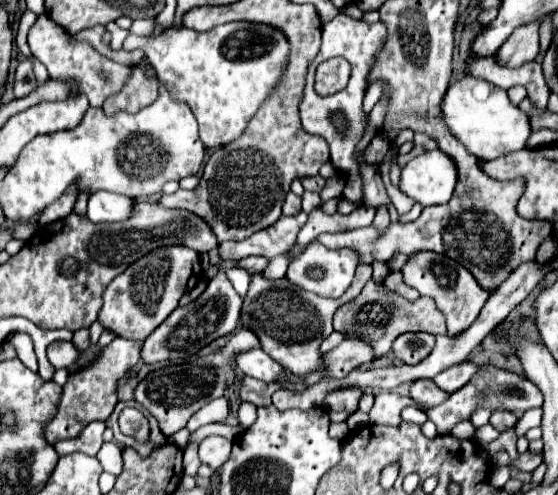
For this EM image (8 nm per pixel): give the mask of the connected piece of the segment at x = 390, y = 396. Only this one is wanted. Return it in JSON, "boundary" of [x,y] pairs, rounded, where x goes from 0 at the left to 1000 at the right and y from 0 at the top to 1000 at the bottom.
{"boundary":[[[677,794],[674,814],[663,830],[663,855],[713,859],[720,851],[717,830],[731,818],[749,822],[735,802],[720,802],[720,798],[710,798],[710,794]]]}

